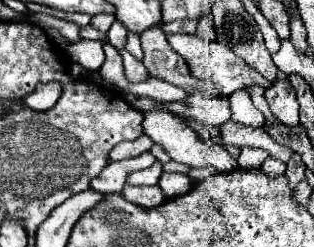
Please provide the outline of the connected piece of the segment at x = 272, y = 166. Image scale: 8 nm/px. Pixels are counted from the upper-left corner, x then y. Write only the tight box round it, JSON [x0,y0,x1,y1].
[260,156,284,176]

